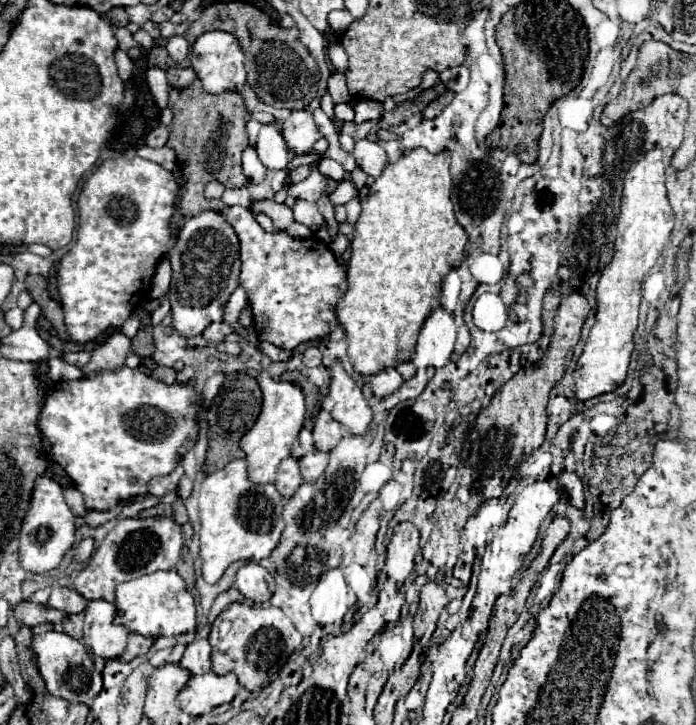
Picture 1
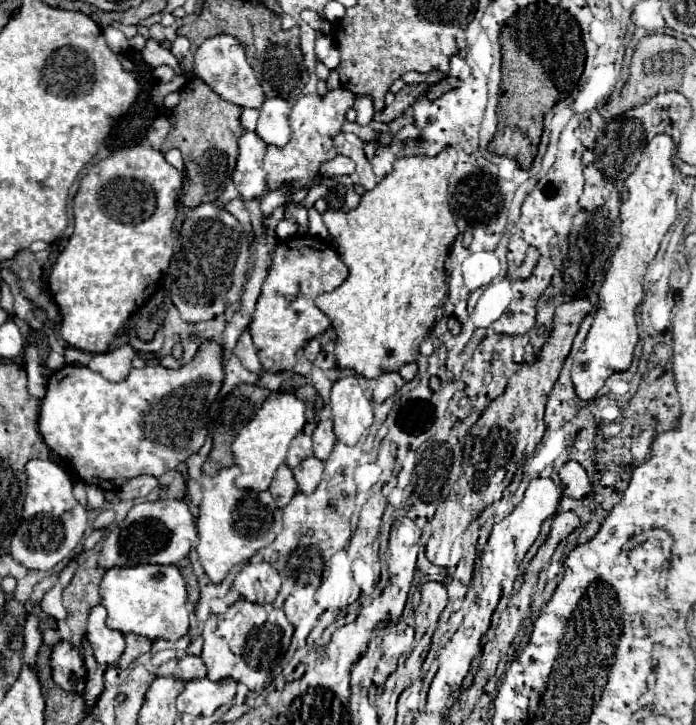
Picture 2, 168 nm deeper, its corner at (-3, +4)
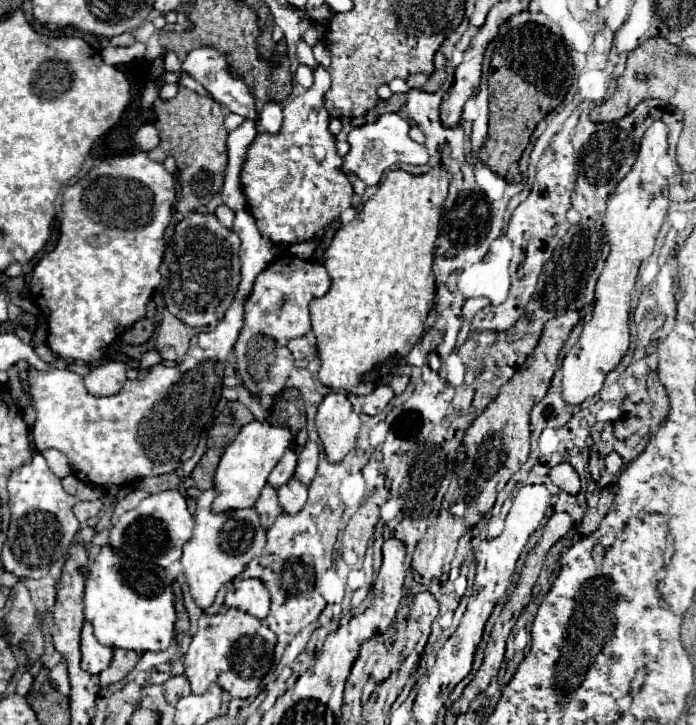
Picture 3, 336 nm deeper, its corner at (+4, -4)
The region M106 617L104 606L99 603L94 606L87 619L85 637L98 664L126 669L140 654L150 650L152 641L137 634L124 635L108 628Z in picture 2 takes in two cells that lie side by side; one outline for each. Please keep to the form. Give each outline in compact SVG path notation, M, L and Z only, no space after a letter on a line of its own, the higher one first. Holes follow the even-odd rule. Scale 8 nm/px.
M99 603L87 619L85 637L93 650L94 659L104 666L117 665L125 650L125 635L106 626L107 612Z
M137 634L125 635L125 650L120 659L118 659L117 667L126 669L128 666L144 652L148 652L152 646L152 641L148 638L138 636Z

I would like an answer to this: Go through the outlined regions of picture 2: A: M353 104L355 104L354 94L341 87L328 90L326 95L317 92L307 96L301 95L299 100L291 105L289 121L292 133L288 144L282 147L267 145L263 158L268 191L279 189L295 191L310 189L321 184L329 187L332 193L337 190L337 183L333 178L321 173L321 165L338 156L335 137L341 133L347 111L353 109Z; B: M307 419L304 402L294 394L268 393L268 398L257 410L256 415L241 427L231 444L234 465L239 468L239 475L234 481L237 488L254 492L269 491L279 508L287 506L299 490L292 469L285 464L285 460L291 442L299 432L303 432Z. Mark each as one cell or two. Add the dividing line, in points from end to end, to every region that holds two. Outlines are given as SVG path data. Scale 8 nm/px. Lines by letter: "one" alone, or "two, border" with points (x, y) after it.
A: one
B: two, border (284, 464), (282, 463), (275, 470), (269, 483), (269, 490)

